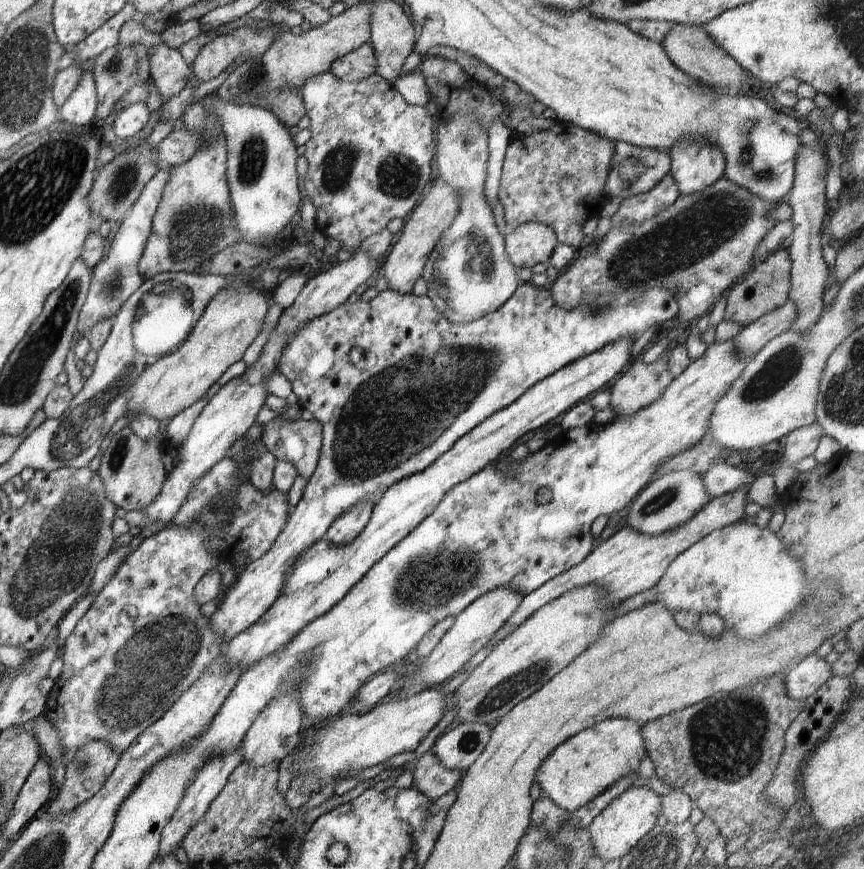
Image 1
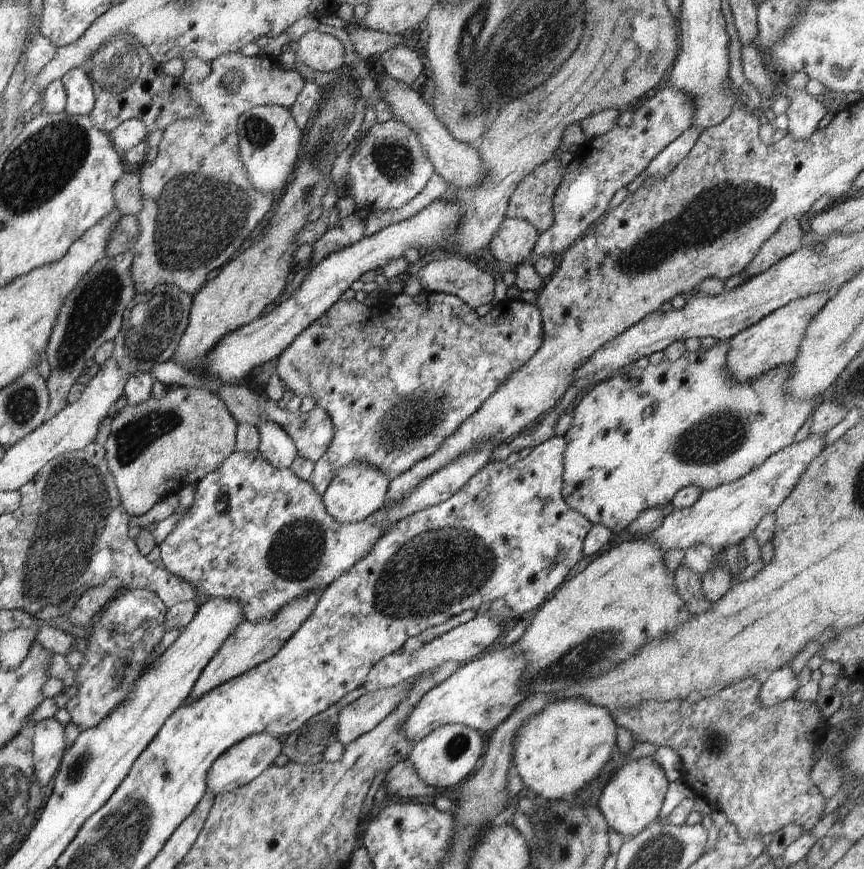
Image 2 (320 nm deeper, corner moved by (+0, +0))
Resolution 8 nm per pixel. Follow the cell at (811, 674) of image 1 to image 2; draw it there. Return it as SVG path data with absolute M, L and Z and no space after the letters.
M790 665L776 669L762 678L758 691L759 703L763 707L771 707L789 698L794 698L794 692L800 687L797 675Z

